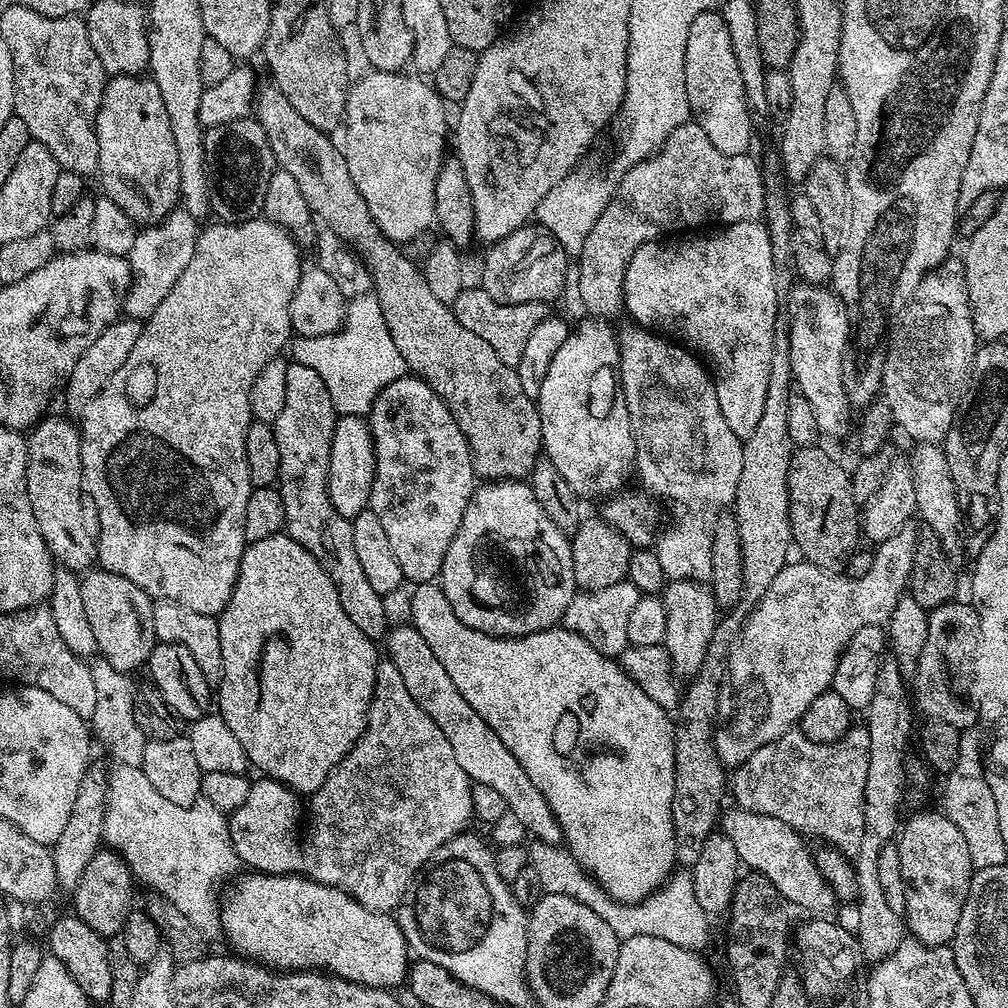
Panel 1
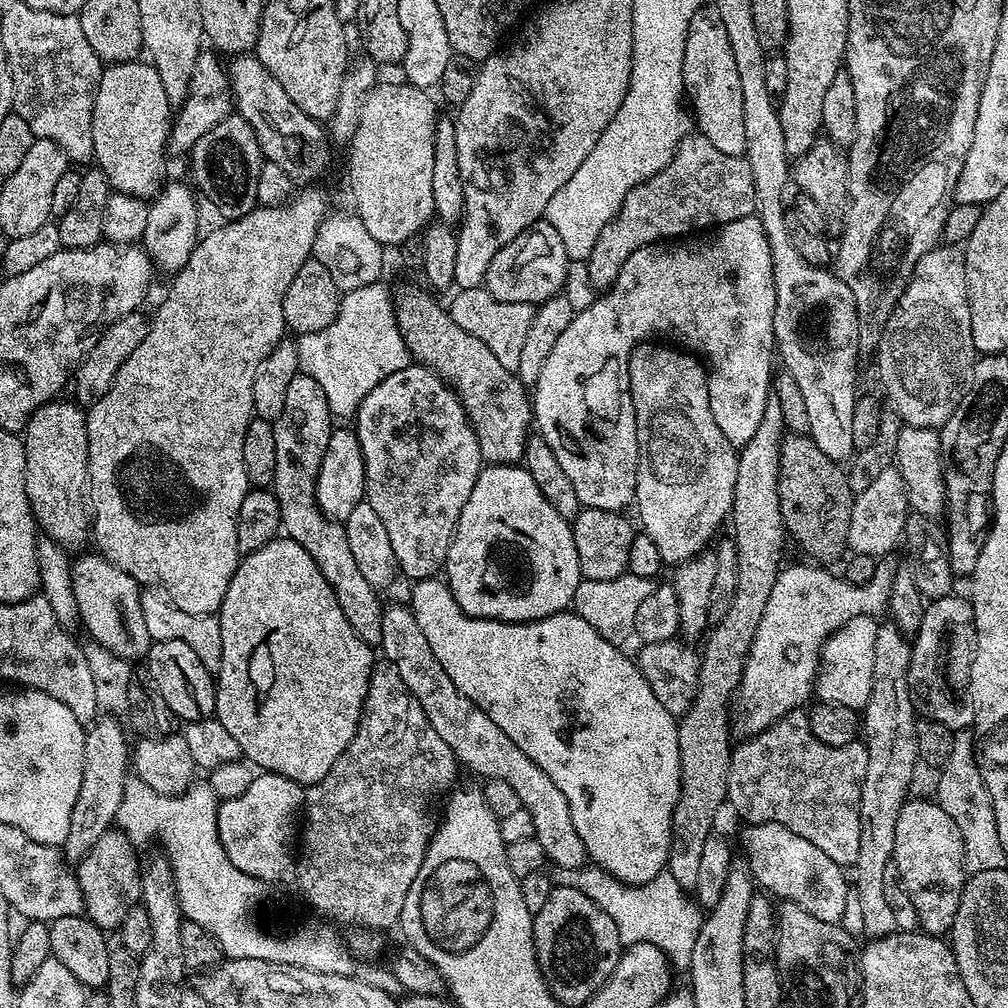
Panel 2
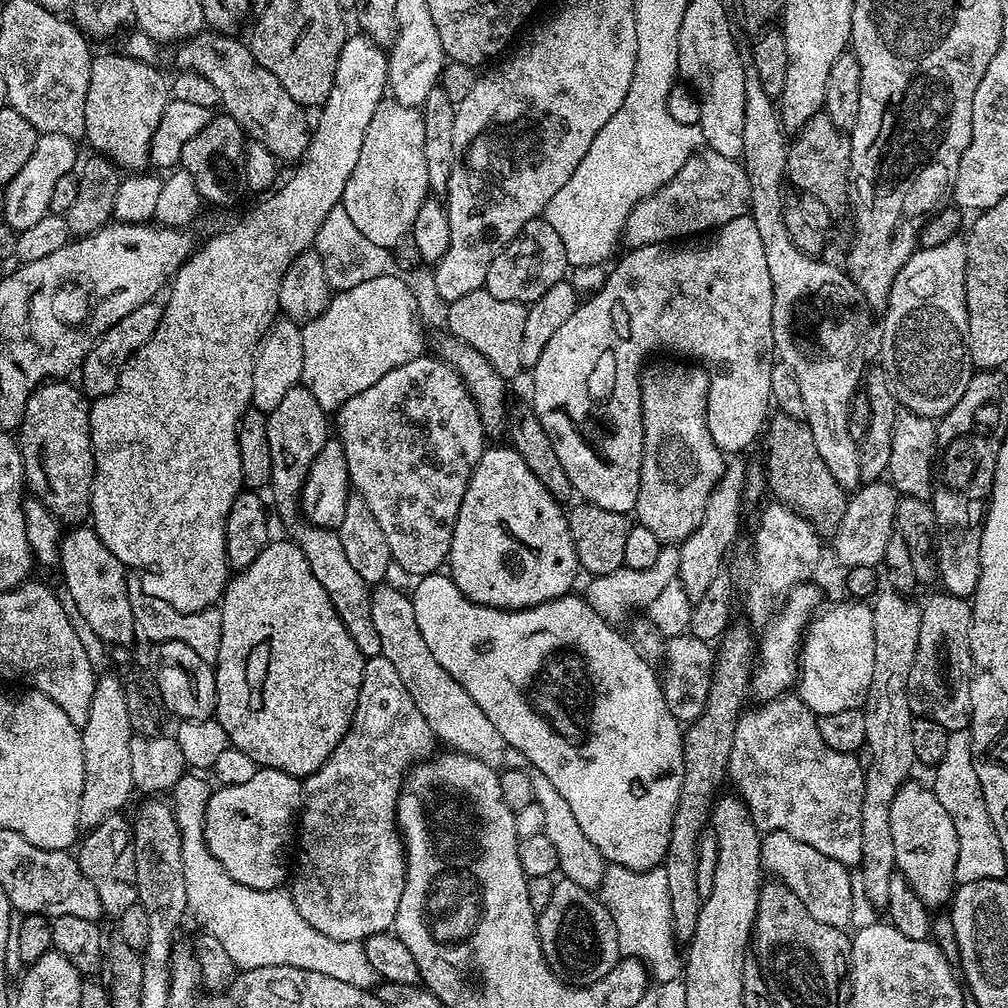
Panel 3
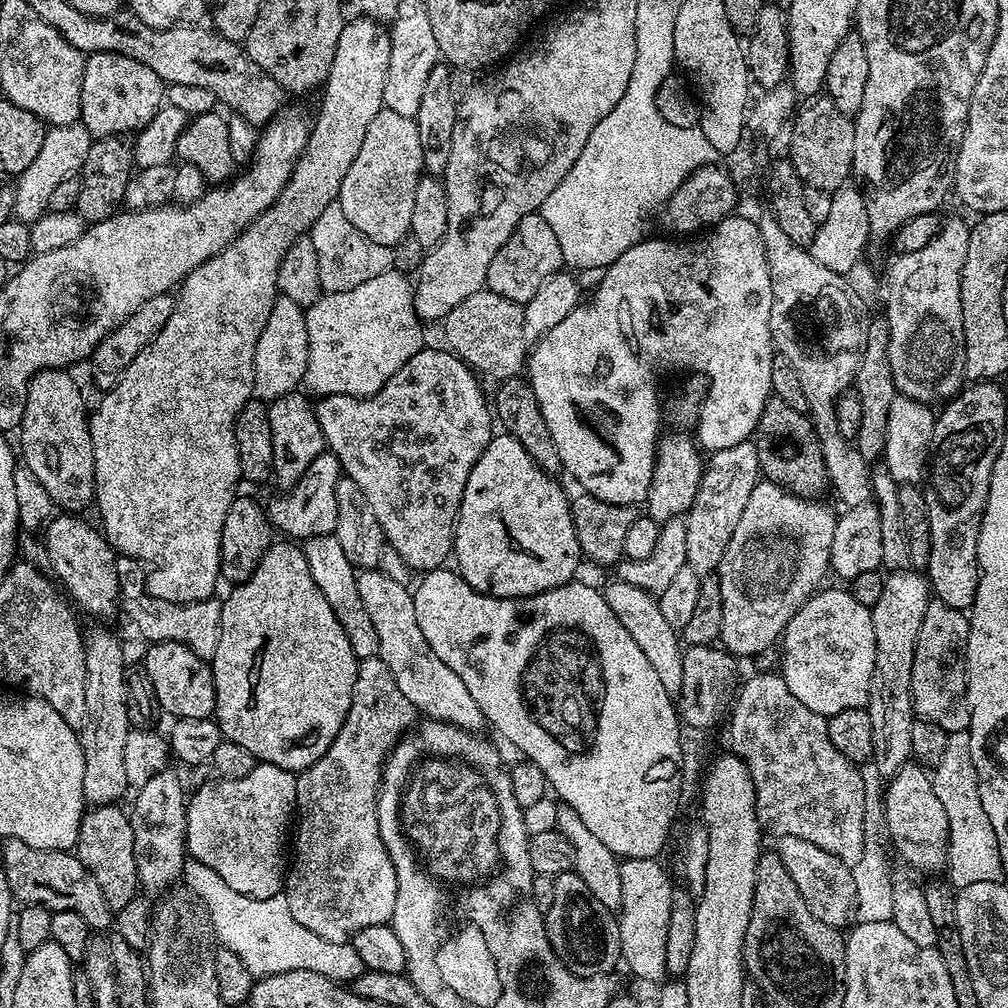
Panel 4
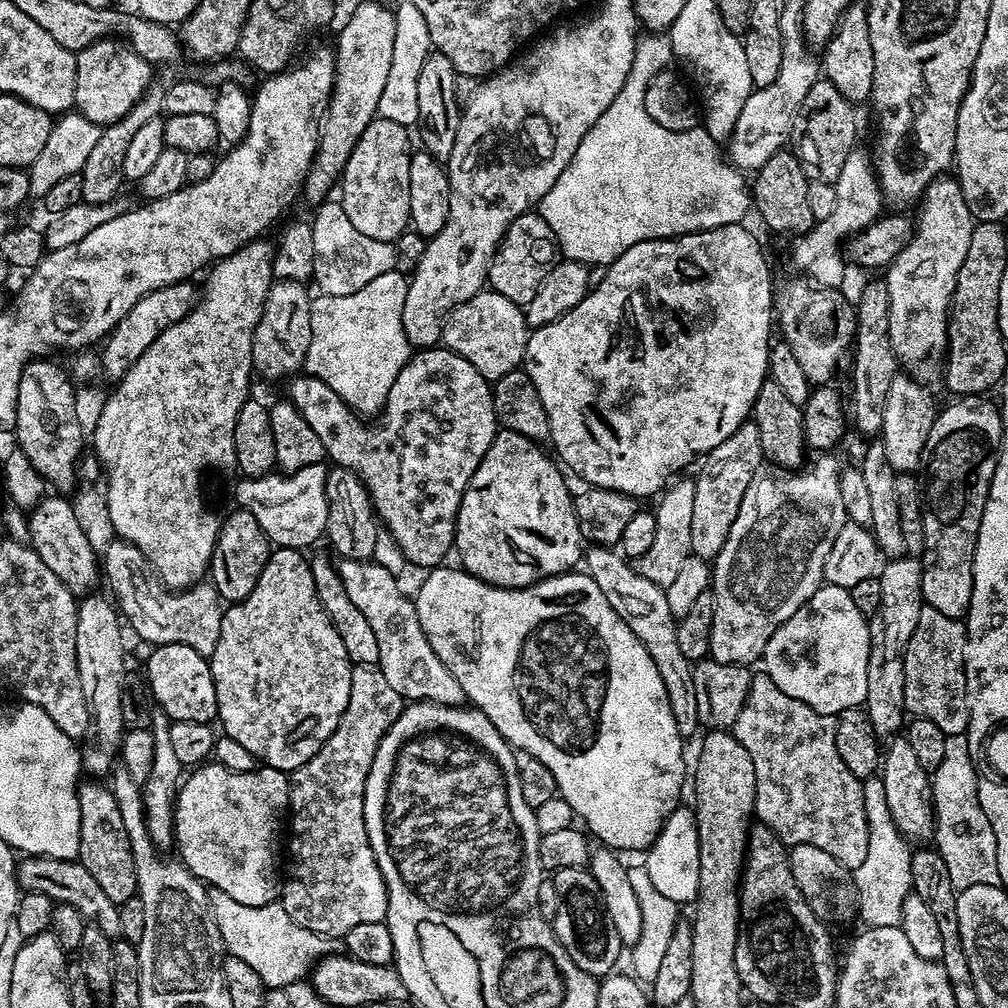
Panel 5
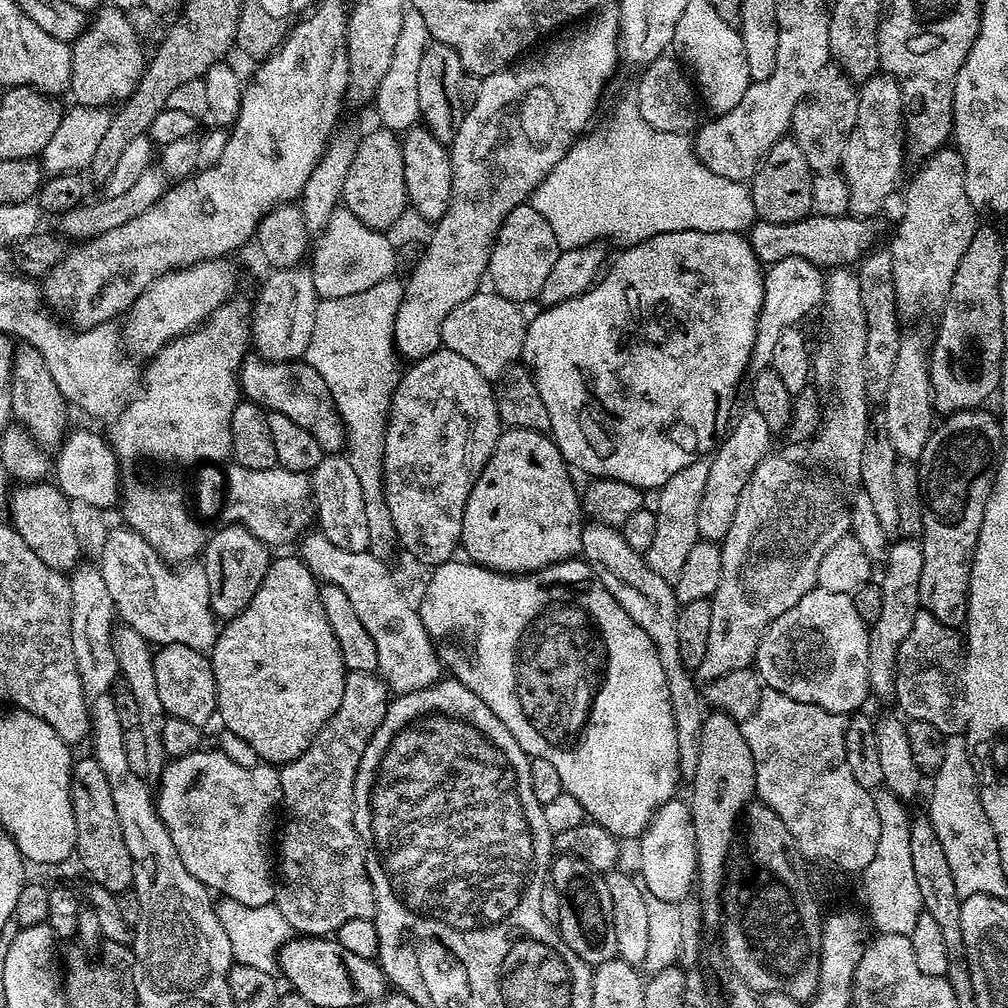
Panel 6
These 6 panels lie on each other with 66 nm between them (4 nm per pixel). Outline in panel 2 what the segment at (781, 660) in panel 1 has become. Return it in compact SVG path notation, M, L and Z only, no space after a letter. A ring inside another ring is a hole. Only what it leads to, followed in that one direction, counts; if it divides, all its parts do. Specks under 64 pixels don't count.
M812 562L785 567L777 575L774 590L766 598L766 610L762 610L762 622L758 622L758 634L748 651L742 670L742 682L738 686L730 709L730 727L737 737L747 738L765 732L770 725L778 722L788 712L797 711L813 695L816 686L816 671L820 668L820 651L832 633L838 631L850 618L859 616L879 617L888 607L892 579L896 568L880 562L874 570L874 578L865 584L851 584L843 575L831 576L829 569Z

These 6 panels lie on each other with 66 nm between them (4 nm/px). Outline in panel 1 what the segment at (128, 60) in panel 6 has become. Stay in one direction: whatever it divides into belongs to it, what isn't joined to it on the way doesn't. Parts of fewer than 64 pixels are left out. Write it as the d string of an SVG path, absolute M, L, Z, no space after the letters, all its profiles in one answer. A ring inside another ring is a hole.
M147 75L138 76L113 76L104 85L102 102L98 106L96 115L96 133L98 134L98 166L96 172L100 176L100 184L104 187L103 195L107 199L115 202L137 226L151 226L163 222L170 213L176 209L180 202L180 179L178 178L178 149L174 146L174 134L170 130L170 117L166 114L166 102L162 102L162 93L158 91L158 86Z

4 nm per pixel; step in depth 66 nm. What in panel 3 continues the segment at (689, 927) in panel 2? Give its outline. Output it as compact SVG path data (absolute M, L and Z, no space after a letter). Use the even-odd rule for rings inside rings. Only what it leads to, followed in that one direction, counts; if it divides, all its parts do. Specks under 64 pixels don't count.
M608 864L604 881L598 889L598 896L614 918L621 957L643 960L650 969L651 979L660 984L681 979L682 952L681 949L680 952L676 949L678 941L672 929L666 870L661 866L639 872L626 866Z

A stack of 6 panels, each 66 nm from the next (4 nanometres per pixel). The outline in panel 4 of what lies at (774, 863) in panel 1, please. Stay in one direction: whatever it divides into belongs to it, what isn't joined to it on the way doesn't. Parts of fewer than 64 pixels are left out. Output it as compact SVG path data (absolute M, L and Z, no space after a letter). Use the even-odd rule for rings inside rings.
M781 836L774 850L782 858L782 866L790 873L790 878L798 886L798 894L802 894L802 902L810 906L810 914L818 918L818 922L826 922L826 926L844 930L857 923L856 891L854 878L849 865L843 864L834 854L826 854L822 846L814 846L814 842L806 842L806 838Z

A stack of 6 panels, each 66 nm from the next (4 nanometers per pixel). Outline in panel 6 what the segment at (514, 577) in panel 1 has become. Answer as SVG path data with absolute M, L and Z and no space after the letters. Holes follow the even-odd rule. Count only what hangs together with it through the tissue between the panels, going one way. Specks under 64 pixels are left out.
M501 431L500 441L494 446L476 488L470 490L468 505L462 514L460 543L463 551L468 551L467 559L491 572L507 572L510 576L527 576L561 560L573 559L574 554L580 552L582 500L579 495L572 496L573 473L564 471L568 471L564 458L557 453L551 438L542 438L538 432Z

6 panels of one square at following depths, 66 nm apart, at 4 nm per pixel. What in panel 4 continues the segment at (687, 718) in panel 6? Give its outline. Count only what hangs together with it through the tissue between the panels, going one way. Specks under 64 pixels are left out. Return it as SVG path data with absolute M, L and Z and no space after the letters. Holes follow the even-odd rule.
M619 578L613 579L613 581L609 588L603 589L610 610L614 610L618 622L622 622L622 626L626 626L630 638L634 638L634 642L638 642L642 654L646 654L646 658L650 661L651 668L657 672L658 678L662 678L662 686L666 686L668 692L679 693L682 686L684 648L681 637L678 635L678 629L670 626L670 622L666 622L666 617L660 609L659 599L653 593L642 590L638 586L630 586L630 582Z

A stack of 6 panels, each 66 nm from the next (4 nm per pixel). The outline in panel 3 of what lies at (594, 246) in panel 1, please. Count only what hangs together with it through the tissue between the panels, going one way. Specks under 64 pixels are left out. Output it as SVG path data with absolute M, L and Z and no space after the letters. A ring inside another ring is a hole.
M701 150L689 158L686 166L682 166L682 170L678 170L678 174L674 174L674 178L670 178L666 186L662 186L654 194L638 202L638 206L634 206L634 210L628 215L628 221L624 223L622 240L625 245L628 243L629 249L641 248L647 244L676 242L681 238L695 237L692 236L695 232L711 233L726 226L726 222L734 222L734 218L749 215L749 212L750 182L743 163L740 160L722 158L722 154L711 150Z

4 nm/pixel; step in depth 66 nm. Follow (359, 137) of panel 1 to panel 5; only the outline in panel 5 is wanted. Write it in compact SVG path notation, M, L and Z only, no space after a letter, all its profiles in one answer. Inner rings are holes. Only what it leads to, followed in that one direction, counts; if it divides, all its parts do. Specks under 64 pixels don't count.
M379 118L372 120L362 138L354 146L350 158L344 167L344 174L338 181L338 201L345 208L350 223L361 234L369 238L395 242L410 228L410 158L414 151L409 129L405 125Z

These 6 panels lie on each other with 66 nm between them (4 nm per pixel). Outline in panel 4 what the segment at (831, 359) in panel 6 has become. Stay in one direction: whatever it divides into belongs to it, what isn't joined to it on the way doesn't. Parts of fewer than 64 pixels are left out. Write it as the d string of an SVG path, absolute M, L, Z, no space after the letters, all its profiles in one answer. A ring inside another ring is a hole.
M763 478L756 481L754 490L750 490L750 498L746 506L742 506L742 518L738 518L738 527L730 538L730 546L726 546L726 554L722 554L720 567L714 573L714 579L722 590L719 643L725 652L743 658L766 651L775 640L777 643L783 637L784 627L793 614L825 583L824 575L830 572L830 546L834 542L834 526L838 516L824 502L820 498L796 496Z

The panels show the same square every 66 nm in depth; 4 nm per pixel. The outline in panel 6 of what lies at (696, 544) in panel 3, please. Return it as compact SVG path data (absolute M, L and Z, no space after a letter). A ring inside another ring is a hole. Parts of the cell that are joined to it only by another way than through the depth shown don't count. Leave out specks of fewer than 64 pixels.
M747 411L742 413L741 416L739 413L735 417L734 423L729 427L723 439L719 441L715 451L711 453L710 474L706 477L706 490L702 490L702 502L698 502L700 540L723 541L724 535L730 530L730 522L734 522L734 510L738 510L738 498L742 498L742 490L746 486L746 482L750 482L750 474L754 474L758 462L762 462L762 458L768 455L773 447L774 434L766 426L766 418L762 418L762 414L758 411Z

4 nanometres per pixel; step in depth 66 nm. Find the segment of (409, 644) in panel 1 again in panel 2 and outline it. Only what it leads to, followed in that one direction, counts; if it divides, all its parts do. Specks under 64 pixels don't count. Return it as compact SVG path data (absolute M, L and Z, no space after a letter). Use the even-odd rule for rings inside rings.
M389 603L380 613L382 618L382 642L378 645L383 659L398 666L398 674L402 674L402 682L406 682L406 690L418 698L418 706L430 718L430 726L438 730L442 742L450 746L457 761L464 764L480 778L493 780L502 778L517 792L520 807L525 808L534 818L536 841L542 846L545 857L556 863L557 869L582 868L586 864L586 853L582 846L582 838L578 838L578 830L574 830L574 818L570 818L570 806L566 806L566 798L550 778L490 718L473 702L462 694L450 682L450 674L442 670L442 662L434 658L434 650L430 650L430 642L418 627L418 618L414 618L411 607L406 604Z

